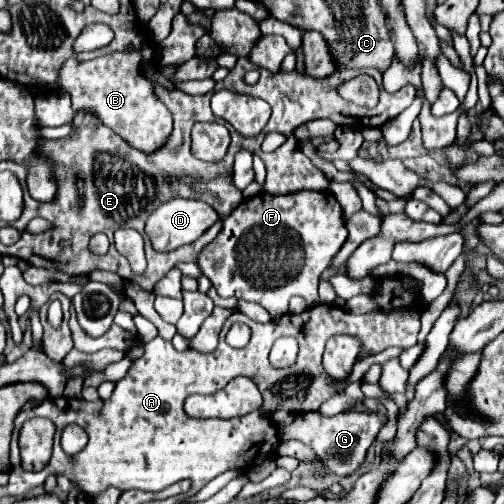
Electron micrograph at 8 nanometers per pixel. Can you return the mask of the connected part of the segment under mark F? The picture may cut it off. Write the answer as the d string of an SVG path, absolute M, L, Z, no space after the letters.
M303 190L291 196L267 196L261 192L243 200L223 220L217 238L199 252L197 266L211 280L219 296L257 302L269 310L271 318L279 318L287 312L293 296L303 296L309 306L319 302L319 276L329 268L345 240L343 212L329 192Z

